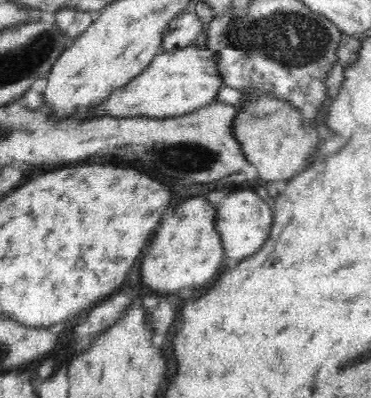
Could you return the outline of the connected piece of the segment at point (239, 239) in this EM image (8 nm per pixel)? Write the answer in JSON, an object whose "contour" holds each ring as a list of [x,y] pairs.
{"contour":[[[237,189],[237,193],[227,193],[214,206],[214,227],[220,235],[224,257],[244,260],[257,253],[269,237],[273,223],[272,205],[266,203],[259,195],[251,191]]]}

